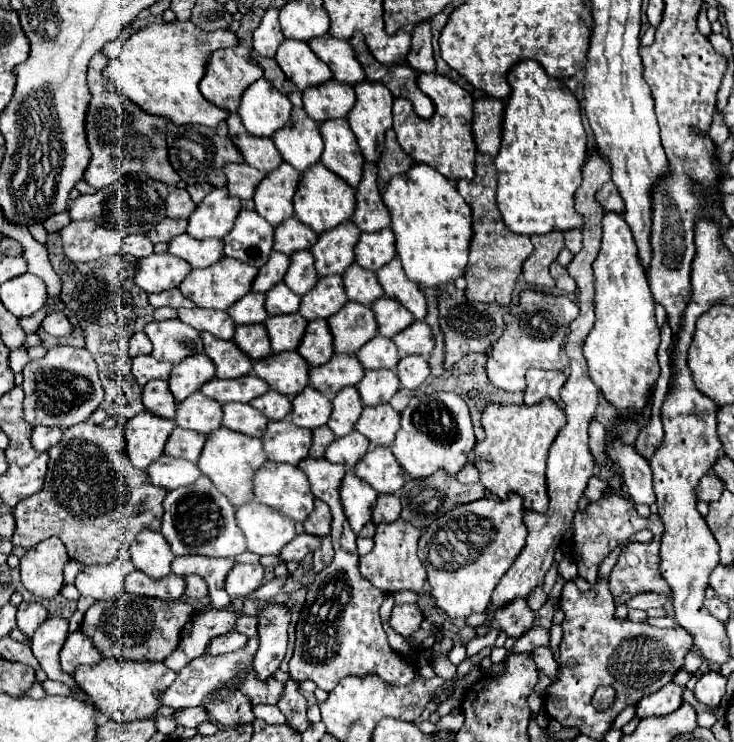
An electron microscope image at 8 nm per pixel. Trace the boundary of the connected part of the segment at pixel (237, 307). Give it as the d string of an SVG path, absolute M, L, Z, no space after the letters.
M247 292L247 296L243 296L243 300L235 302L227 314L233 318L235 324L257 324L257 322L265 322L267 320L267 312L265 312L265 304L263 304L265 296L259 292Z

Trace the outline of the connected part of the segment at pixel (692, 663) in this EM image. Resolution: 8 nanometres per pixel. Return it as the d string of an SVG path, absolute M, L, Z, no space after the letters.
M689 652L687 656L685 656L685 662L683 662L683 670L687 670L689 674L695 674L697 670L699 670L699 666L701 666L701 658L697 656L697 652Z

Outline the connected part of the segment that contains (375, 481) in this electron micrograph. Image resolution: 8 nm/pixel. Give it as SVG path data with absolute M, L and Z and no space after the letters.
M387 446L371 448L353 468L377 494L395 494L405 484L405 472L399 468L393 452Z

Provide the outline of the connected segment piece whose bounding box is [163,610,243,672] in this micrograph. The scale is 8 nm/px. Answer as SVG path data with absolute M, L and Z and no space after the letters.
M209 610L203 616L193 614L193 618L187 622L187 628L183 628L183 638L177 650L169 654L163 664L173 672L179 672L185 664L205 652L211 638L235 630L235 622L241 614L243 612L235 610Z

